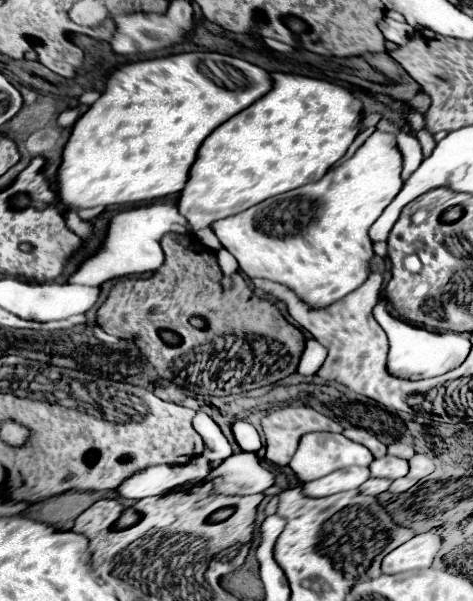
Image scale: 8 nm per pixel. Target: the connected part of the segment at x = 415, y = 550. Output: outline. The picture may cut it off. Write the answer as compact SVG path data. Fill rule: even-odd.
M436 533L414 535L410 541L388 553L382 561L382 573L396 575L414 569L428 569L442 545L442 539Z

